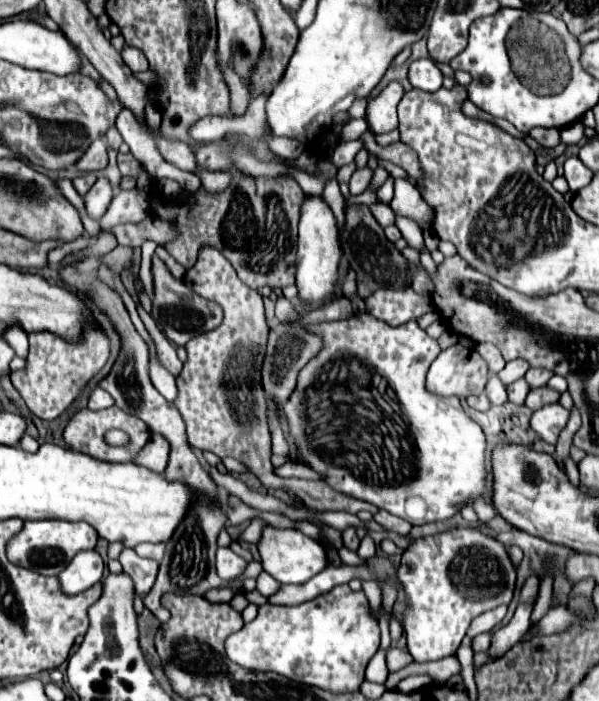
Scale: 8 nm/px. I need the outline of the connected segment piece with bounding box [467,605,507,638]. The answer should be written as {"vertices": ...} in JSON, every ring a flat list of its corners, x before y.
{"vertices":[[499,605,497,609,491,609,491,611,479,615,479,617,476,617,471,622,467,635,474,638,479,635,479,633,485,633,485,631,495,629,495,627,501,623,501,619,505,617,505,613,507,613,507,605]]}

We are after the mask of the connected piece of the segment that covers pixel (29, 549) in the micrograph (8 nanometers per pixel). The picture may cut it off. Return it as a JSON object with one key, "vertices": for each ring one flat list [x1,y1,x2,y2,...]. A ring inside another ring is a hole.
{"vertices":[[25,521,23,529,9,541,7,557,11,563,25,569,37,571,41,575,57,575,79,551,95,549,97,531,89,523,71,523,71,521]]}

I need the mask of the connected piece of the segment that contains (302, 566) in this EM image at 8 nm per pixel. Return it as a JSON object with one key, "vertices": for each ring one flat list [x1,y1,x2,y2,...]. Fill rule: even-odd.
{"vertices":[[265,527,261,541,257,543,261,553,261,565,263,569,275,577,279,583,293,583,303,585,317,573,321,573,327,567,327,553,325,549,299,529,277,529,277,527]]}

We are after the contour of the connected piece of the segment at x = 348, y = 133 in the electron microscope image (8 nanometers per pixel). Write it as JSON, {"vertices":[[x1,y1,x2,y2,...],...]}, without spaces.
{"vertices":[[353,119,353,121,349,121,349,123,343,127,341,139,357,139,357,137,361,137,367,129,369,129,369,127,367,127,367,121,365,121,365,119]]}

